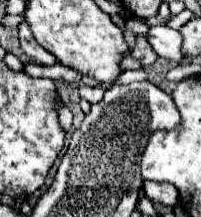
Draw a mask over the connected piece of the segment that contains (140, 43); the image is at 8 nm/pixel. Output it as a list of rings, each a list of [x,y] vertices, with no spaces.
[[[143,35],[137,36],[137,46],[135,46],[135,50],[133,50],[133,56],[135,56],[143,66],[149,66],[149,64],[153,64],[153,62],[157,60],[155,50],[153,50],[148,39]]]

